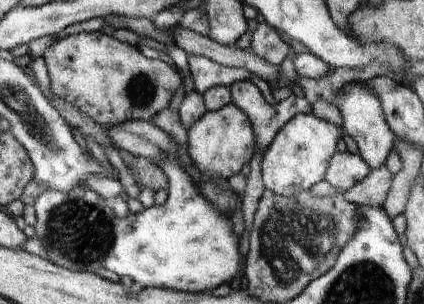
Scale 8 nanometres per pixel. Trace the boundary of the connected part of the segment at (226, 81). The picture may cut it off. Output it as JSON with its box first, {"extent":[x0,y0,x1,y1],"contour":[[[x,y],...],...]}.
{"extent":[187,55,255,95],"contour":[[[187,55],[194,89],[203,95],[211,87],[227,86],[236,81],[249,81],[255,75],[245,68],[232,68],[219,65],[205,56]]]}

